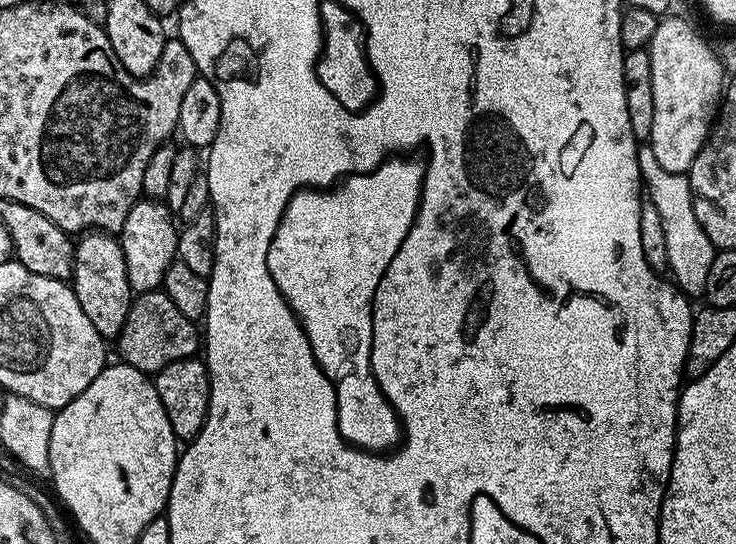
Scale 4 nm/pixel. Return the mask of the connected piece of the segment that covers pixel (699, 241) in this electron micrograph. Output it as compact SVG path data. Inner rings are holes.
M650 146L641 147L636 157L640 163L640 178L646 189L647 203L655 206L658 209L658 215L662 217L671 275L676 275L675 283L679 285L685 296L703 297L706 274L710 274L710 262L716 256L717 249L713 248L710 238L706 238L706 230L702 230L698 222L698 214L694 214L692 184L685 173L662 170Z

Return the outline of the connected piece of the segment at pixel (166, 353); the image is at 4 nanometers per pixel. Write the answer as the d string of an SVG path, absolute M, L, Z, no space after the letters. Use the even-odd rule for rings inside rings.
M142 292L133 299L126 326L122 326L118 337L119 359L133 364L138 370L155 374L170 362L178 362L187 356L196 356L202 348L202 336L197 325L186 314L182 314L163 292Z

